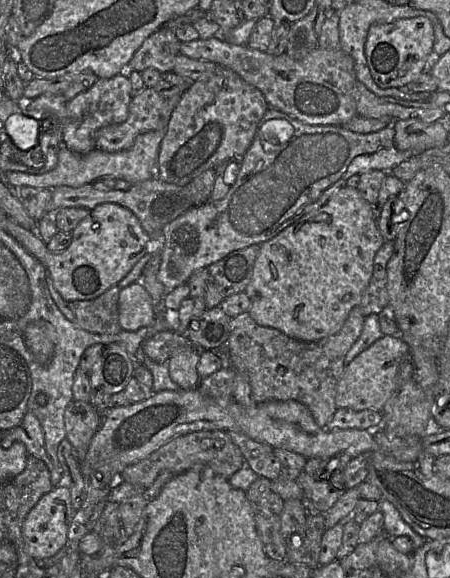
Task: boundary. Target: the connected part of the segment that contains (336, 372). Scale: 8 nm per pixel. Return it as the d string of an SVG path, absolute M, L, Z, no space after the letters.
M354 307L337 333L318 341L305 342L291 338L276 328L259 325L246 311L231 318L229 322L227 351L230 356L230 366L247 378L256 403L295 400L309 409L319 427L326 428L328 421L337 410L336 388L345 368L345 356L359 338L365 318L360 307Z

